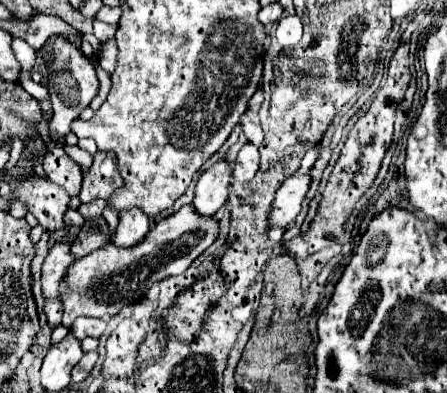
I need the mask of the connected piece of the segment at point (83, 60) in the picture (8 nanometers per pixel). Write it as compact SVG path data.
M51 37L43 47L41 53L47 61L47 75L49 75L49 93L51 93L51 107L53 117L49 121L49 139L53 143L63 143L67 133L71 131L71 123L79 119L81 111L97 97L99 93L99 79L95 69L89 65L89 59L65 37Z

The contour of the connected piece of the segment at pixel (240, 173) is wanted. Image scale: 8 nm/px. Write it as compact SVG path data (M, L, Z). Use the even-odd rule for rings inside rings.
M247 143L237 155L233 179L239 183L245 183L245 181L251 181L257 171L259 171L259 151L253 143Z

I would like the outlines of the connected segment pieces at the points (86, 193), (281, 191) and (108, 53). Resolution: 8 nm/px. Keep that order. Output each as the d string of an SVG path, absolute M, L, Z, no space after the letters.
M97 151L93 165L87 169L87 173L83 175L83 185L81 185L81 193L79 199L83 203L89 203L93 199L109 199L113 195L115 189L123 187L123 179L117 171L117 159L111 153L103 153Z
M295 173L289 179L283 181L283 185L277 189L275 199L271 203L271 211L267 215L267 227L269 229L285 229L301 211L301 203L305 199L305 193L309 189L309 173Z
M109 41L99 49L99 63L101 63L101 67L105 67L105 71L109 75L115 71L115 65L117 65L115 59L117 59L117 45L115 45L115 41Z

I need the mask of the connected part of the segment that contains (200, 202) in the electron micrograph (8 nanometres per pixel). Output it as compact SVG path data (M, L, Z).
M219 161L209 171L205 171L197 181L195 199L191 203L197 215L213 217L219 211L219 207L227 201L229 185L231 185L231 173L225 161Z

